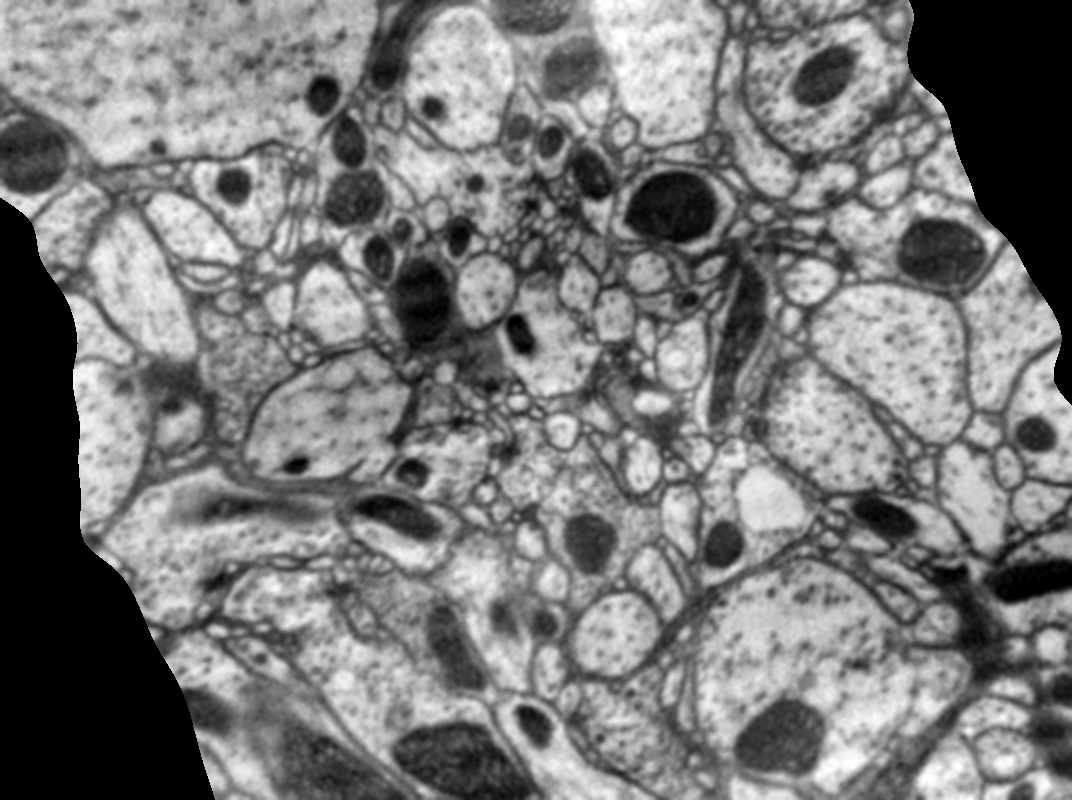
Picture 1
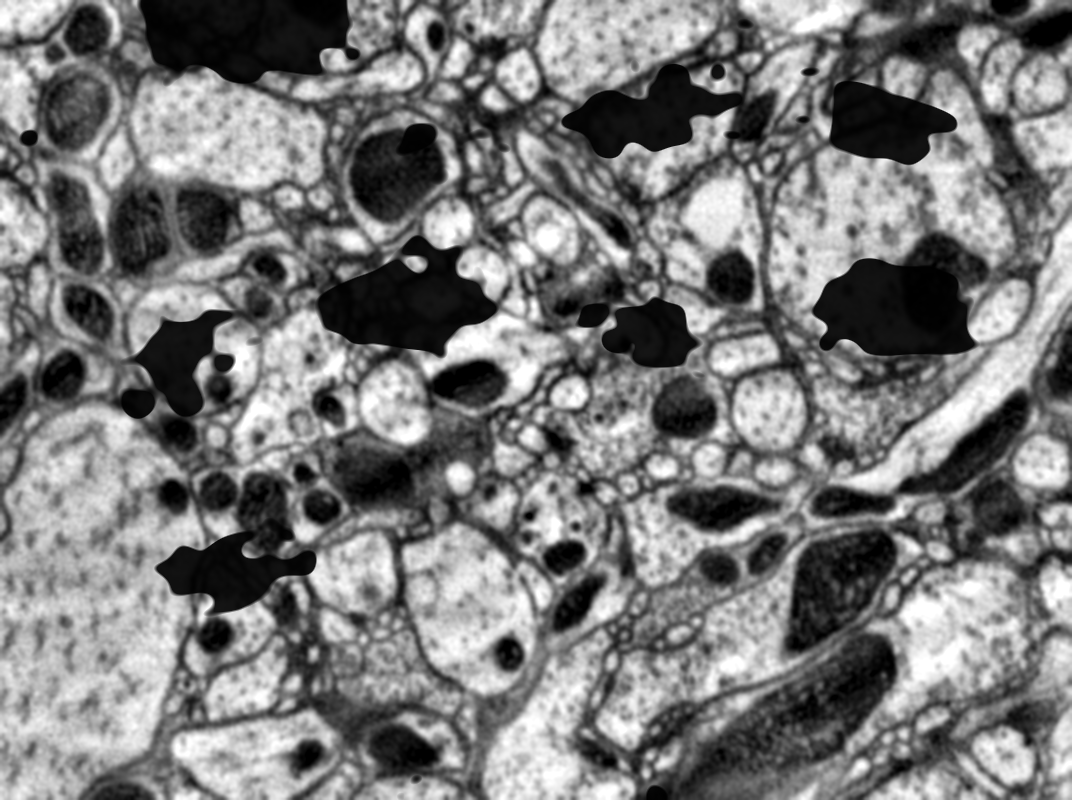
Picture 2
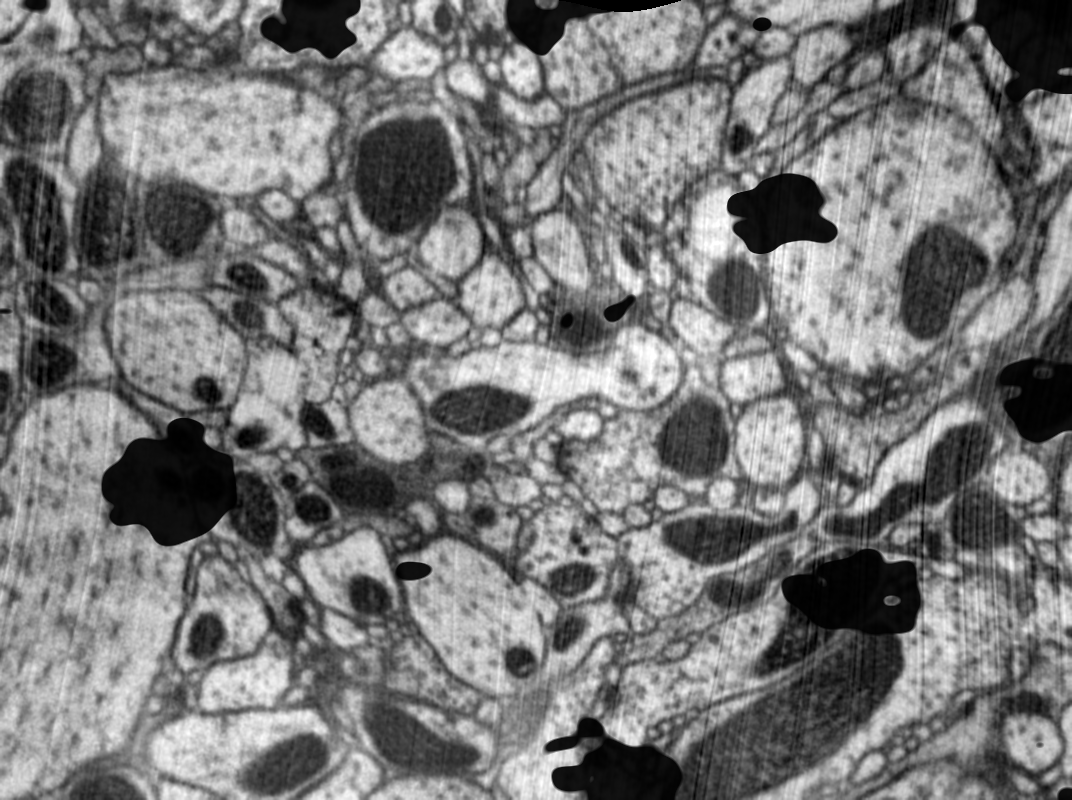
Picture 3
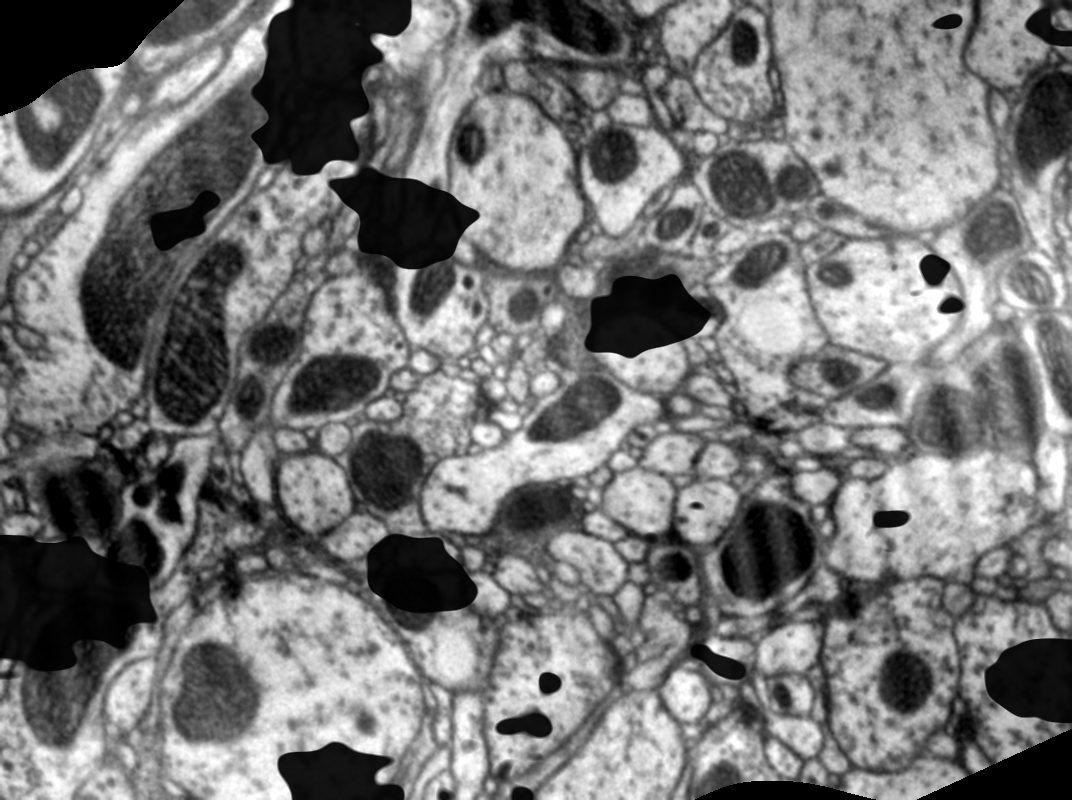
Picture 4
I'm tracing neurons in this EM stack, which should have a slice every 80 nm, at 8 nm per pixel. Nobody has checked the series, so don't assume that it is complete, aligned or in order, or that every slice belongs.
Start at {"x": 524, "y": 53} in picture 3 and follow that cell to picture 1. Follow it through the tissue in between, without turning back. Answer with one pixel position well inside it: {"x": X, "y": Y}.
{"x": 807, "y": 283}

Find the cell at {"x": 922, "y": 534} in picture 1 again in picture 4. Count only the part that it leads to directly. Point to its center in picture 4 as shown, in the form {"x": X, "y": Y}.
{"x": 469, "y": 766}

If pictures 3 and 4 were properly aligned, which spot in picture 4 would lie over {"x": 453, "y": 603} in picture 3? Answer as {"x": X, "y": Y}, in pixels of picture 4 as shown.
{"x": 535, "y": 187}

